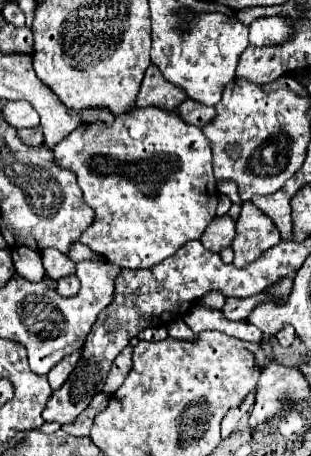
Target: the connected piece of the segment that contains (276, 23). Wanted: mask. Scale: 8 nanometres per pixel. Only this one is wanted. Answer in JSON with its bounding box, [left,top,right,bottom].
[250,17,294,47]

